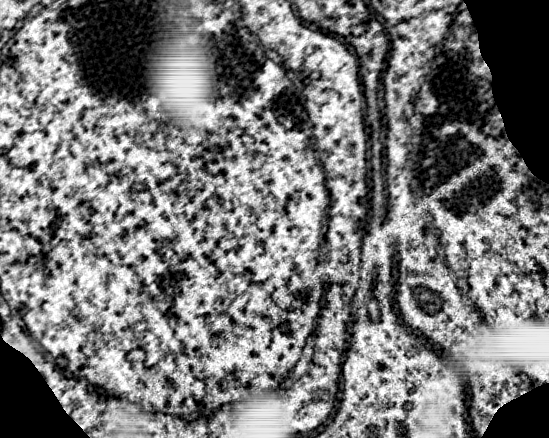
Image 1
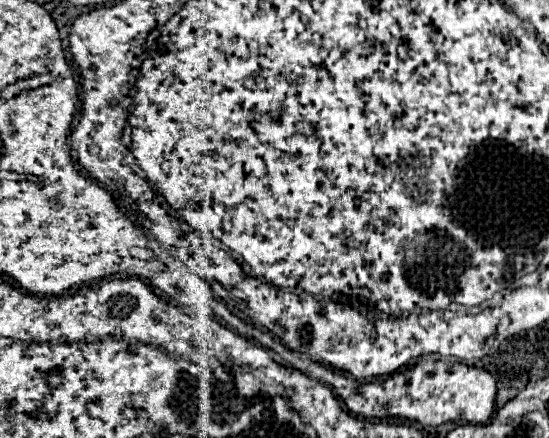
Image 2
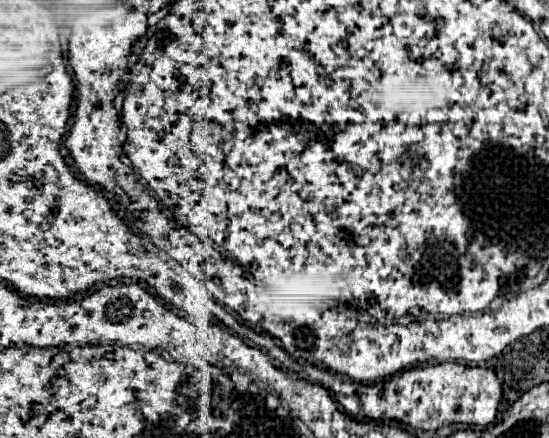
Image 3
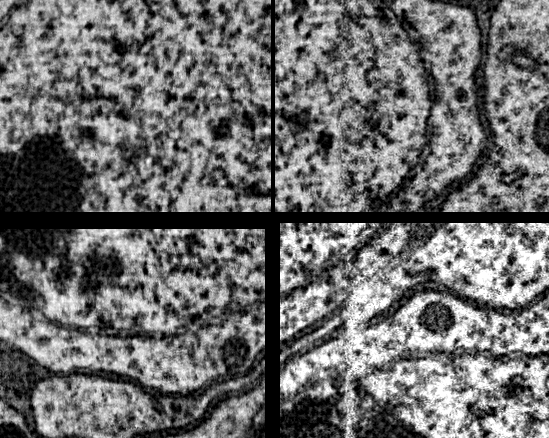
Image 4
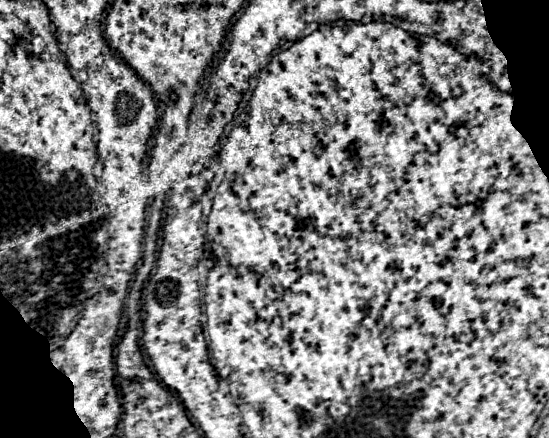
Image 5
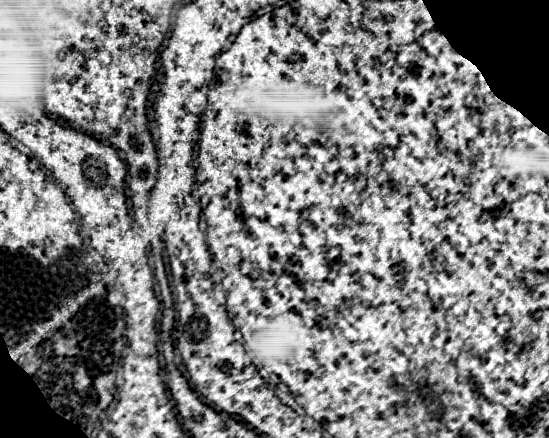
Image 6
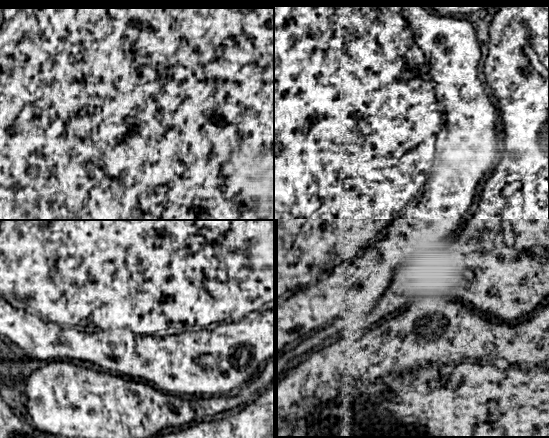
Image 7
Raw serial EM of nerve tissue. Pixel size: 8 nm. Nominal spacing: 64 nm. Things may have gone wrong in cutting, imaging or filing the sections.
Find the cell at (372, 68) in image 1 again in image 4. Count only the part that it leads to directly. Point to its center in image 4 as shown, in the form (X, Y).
(109, 411)

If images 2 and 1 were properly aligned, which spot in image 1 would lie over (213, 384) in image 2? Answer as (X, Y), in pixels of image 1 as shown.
(446, 178)

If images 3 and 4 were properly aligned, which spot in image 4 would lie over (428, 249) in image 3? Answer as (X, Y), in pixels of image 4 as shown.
(110, 258)

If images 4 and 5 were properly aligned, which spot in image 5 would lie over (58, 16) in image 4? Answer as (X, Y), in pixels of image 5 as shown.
(532, 347)

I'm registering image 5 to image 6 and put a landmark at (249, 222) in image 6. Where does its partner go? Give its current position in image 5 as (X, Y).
(250, 213)

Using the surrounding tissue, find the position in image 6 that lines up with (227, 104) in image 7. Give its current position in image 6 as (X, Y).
(396, 171)

